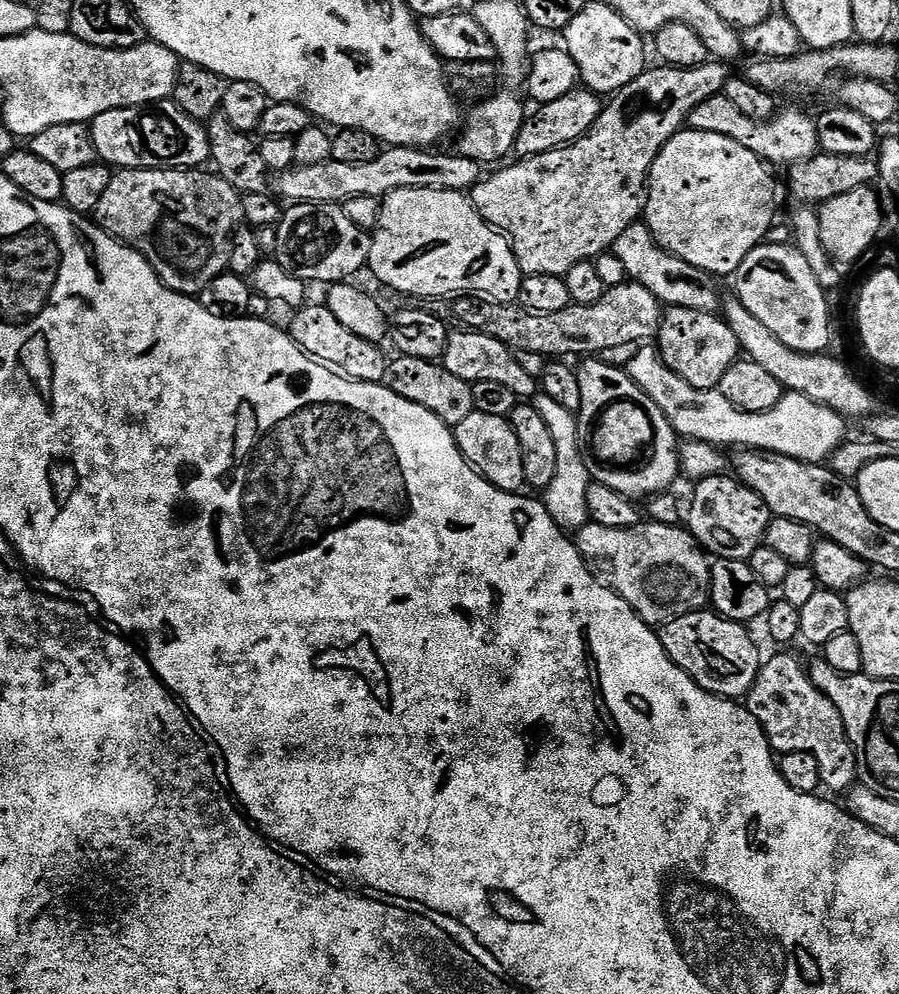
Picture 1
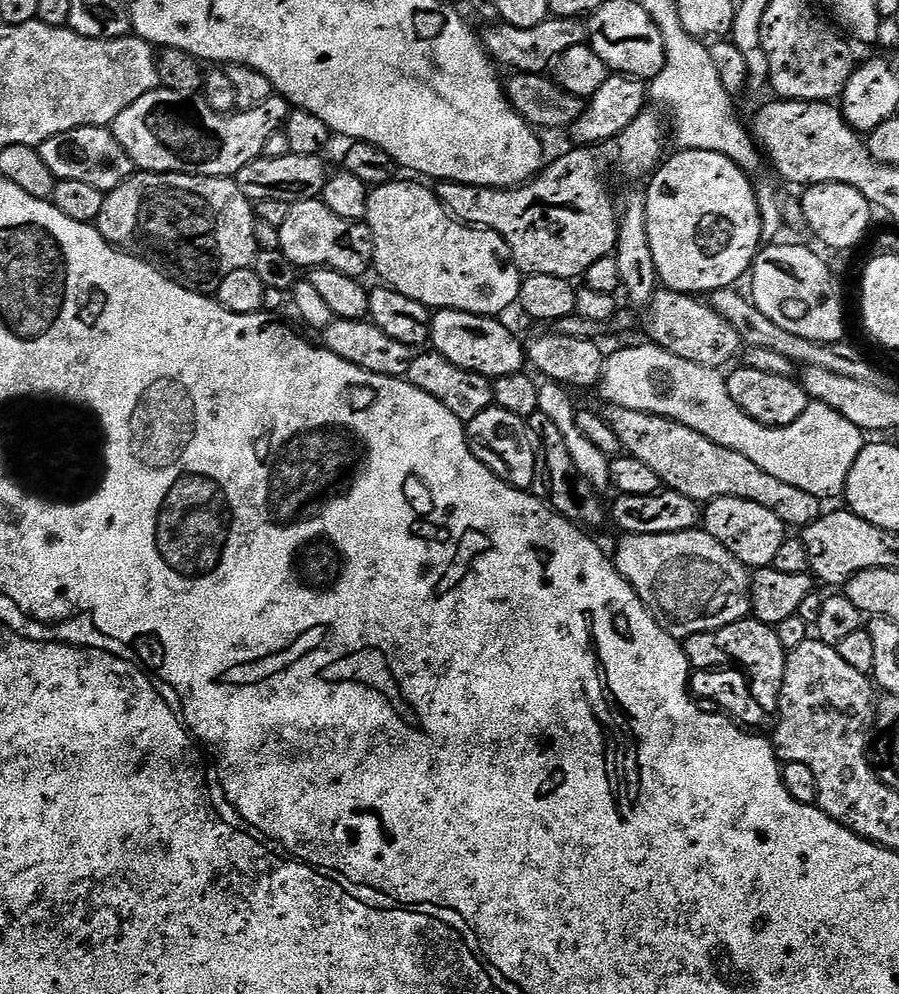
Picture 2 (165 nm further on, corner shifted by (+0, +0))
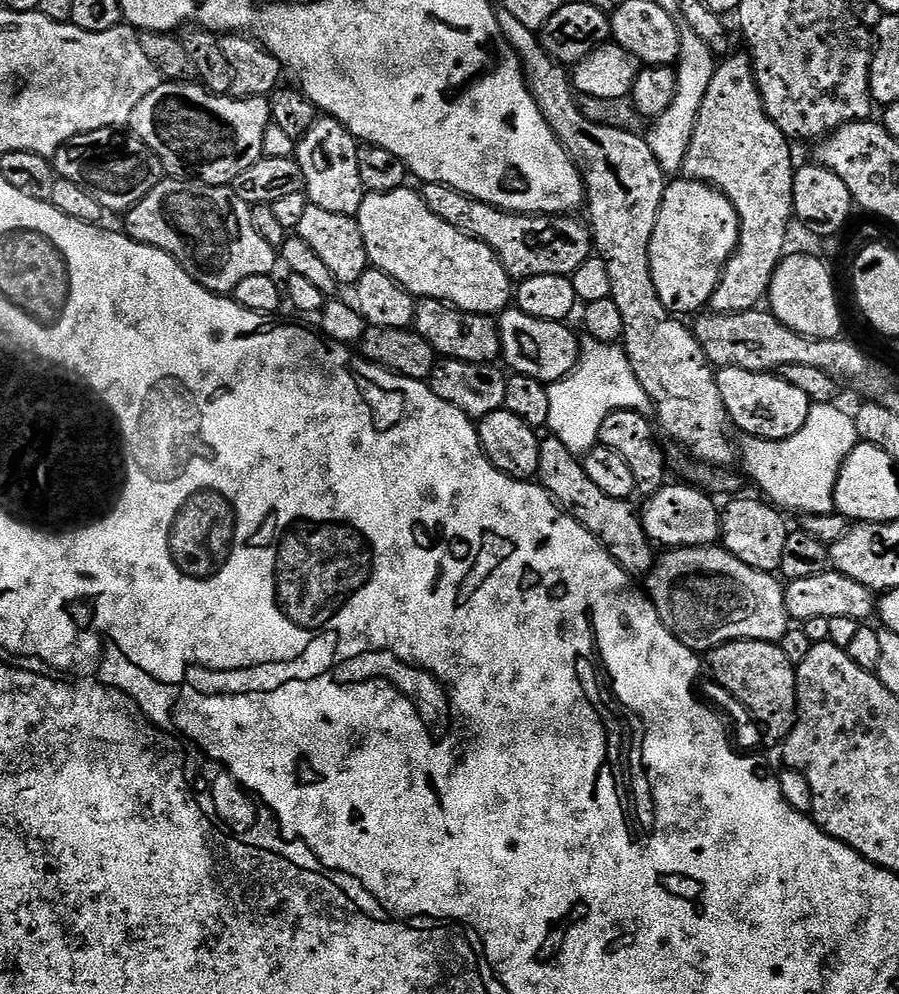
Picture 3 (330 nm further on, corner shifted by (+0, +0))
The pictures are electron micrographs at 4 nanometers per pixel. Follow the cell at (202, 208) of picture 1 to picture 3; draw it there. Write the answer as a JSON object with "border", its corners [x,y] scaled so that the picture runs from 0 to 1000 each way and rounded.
{"border":[[[184,179],[178,182],[176,187],[171,187],[171,191],[167,191],[167,195],[162,195],[162,199],[158,199],[158,203],[154,203],[148,209],[142,210],[140,216],[137,218],[137,221],[139,221],[136,229],[145,240],[151,241],[155,245],[171,247],[176,252],[180,252],[185,256],[192,258],[226,290],[231,290],[241,296],[258,296],[261,295],[265,284],[271,283],[273,280],[283,280],[283,276],[303,278],[304,275],[306,275],[307,266],[309,270],[308,251],[306,254],[306,252],[303,251],[301,243],[285,230],[285,221],[280,218],[280,213],[283,213],[281,206],[275,205],[274,202],[265,196],[261,188],[246,187],[244,185],[226,185],[224,181],[212,179]]]}

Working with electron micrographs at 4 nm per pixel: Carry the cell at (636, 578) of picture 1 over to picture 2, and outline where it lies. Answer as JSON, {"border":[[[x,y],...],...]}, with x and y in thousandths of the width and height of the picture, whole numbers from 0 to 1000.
{"border":[[[782,533],[755,535],[754,537],[697,537],[689,540],[690,548],[685,551],[683,566],[685,575],[710,598],[722,618],[744,636],[751,644],[758,646],[772,638],[793,636],[803,630],[812,630],[816,626],[829,623],[836,614],[836,598],[834,595],[834,575],[829,571],[803,545]]]}

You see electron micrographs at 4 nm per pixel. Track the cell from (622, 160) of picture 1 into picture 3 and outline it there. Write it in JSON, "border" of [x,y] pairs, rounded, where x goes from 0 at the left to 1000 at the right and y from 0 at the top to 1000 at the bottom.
{"border":[[[472,185],[469,196],[474,207],[492,223],[501,223],[509,232],[519,237],[528,237],[531,241],[541,243],[556,259],[566,278],[582,280],[598,276],[621,276],[635,278],[652,264],[661,254],[661,238],[655,226],[650,225],[636,215],[575,215],[562,213],[560,209],[551,209],[547,205],[537,205],[516,197],[495,185]]]}

